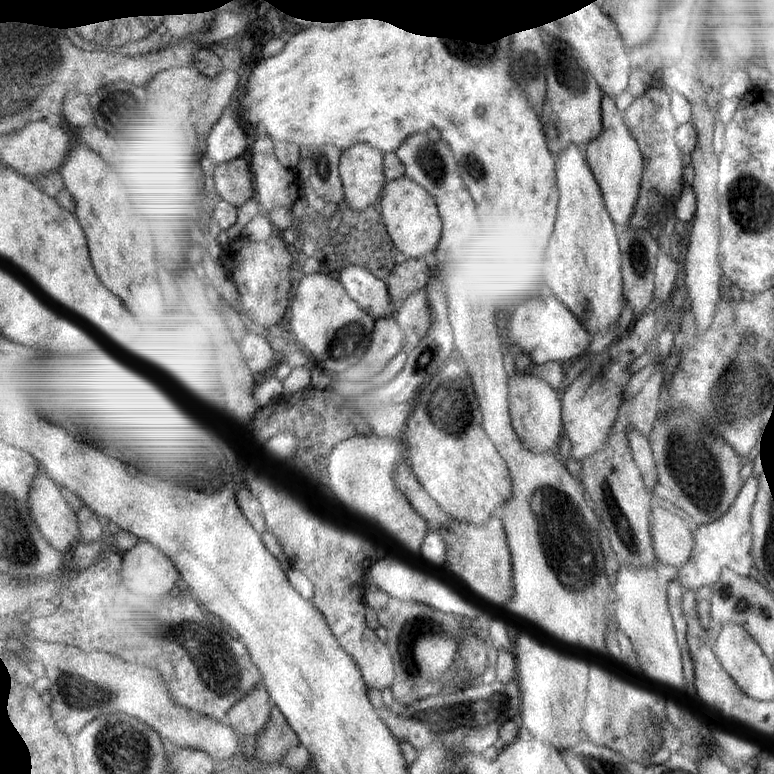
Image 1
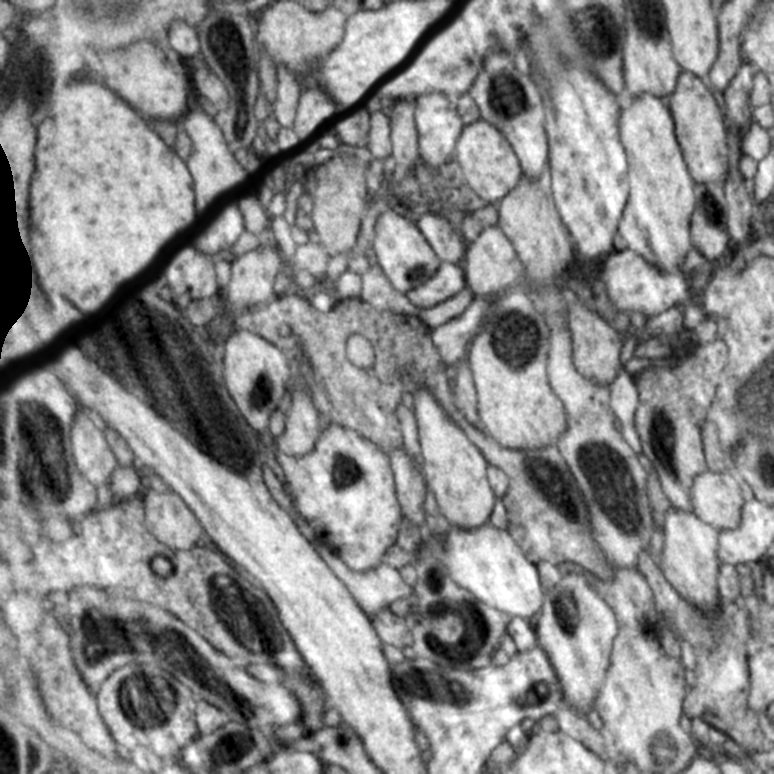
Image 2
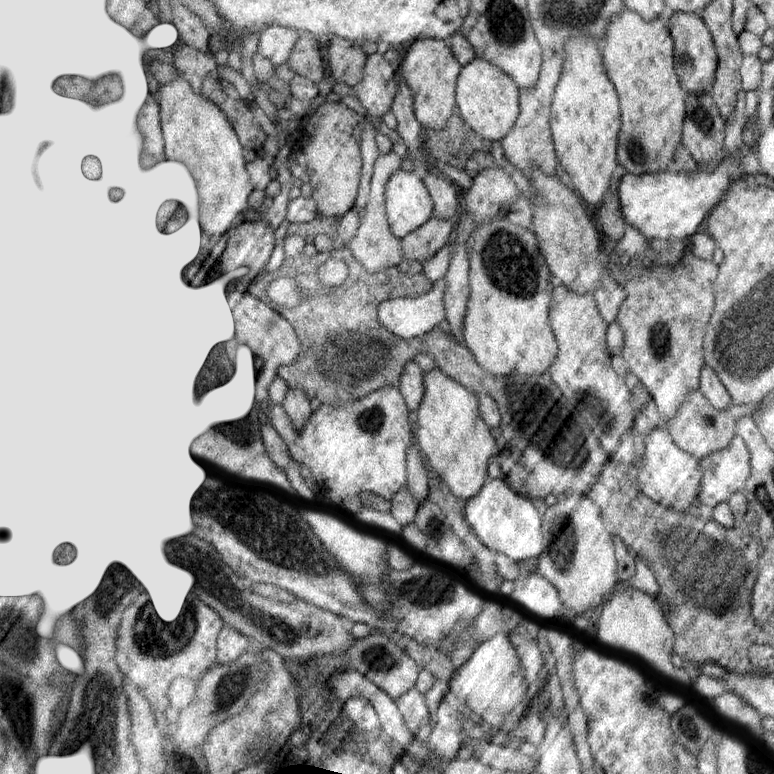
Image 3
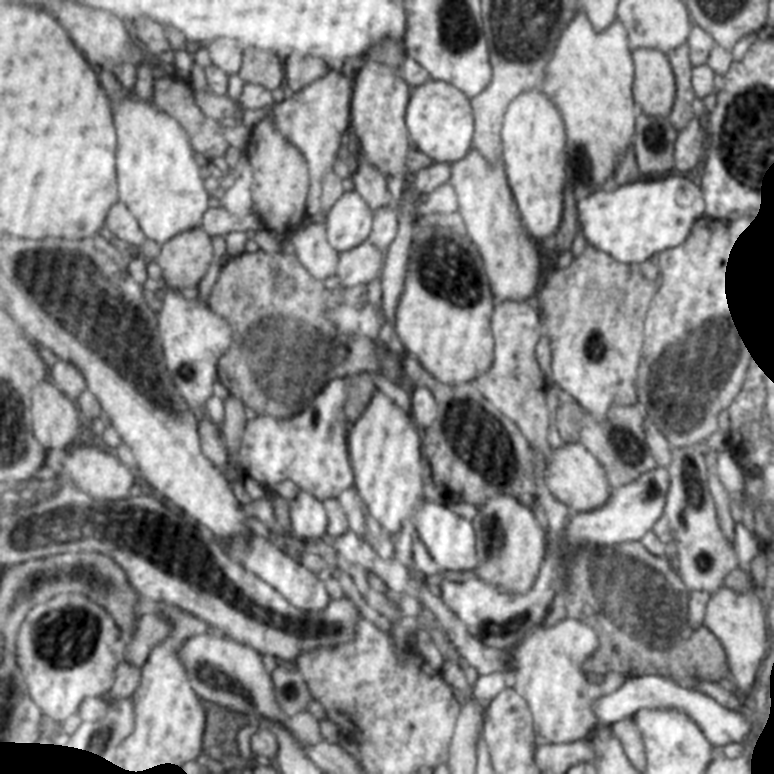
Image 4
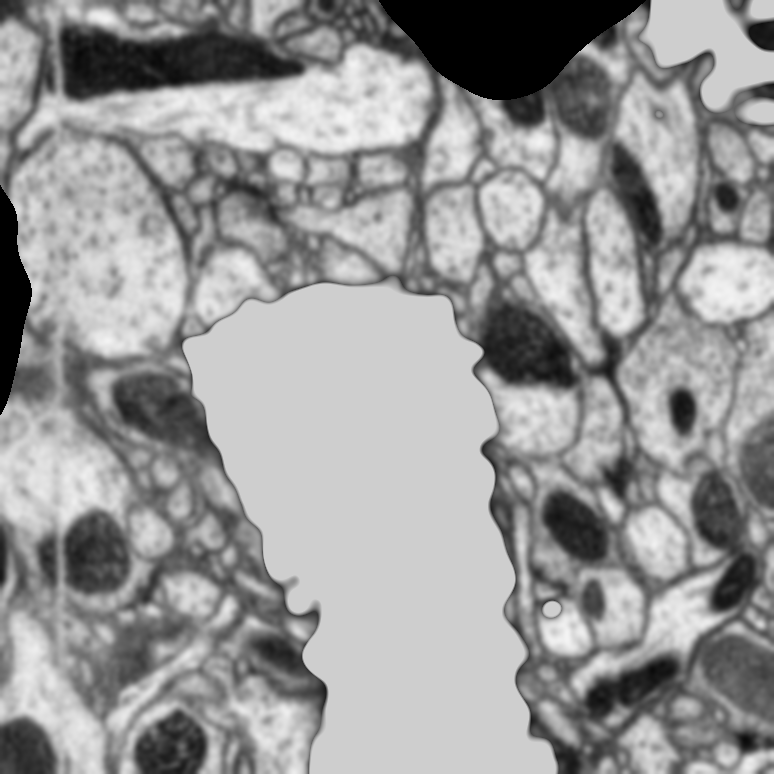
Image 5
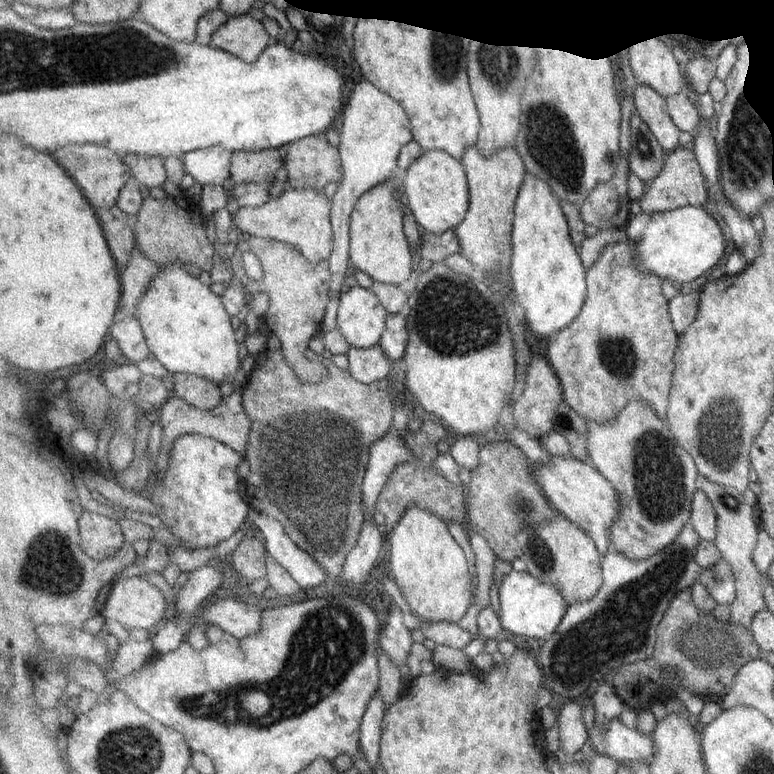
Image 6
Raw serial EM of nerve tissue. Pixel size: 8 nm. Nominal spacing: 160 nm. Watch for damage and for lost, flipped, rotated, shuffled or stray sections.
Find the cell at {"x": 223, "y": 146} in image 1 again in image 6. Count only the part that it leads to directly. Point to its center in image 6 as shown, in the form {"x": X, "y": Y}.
{"x": 212, "y": 166}

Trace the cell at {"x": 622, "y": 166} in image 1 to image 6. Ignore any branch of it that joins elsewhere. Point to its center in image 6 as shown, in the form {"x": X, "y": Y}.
{"x": 654, "y": 106}

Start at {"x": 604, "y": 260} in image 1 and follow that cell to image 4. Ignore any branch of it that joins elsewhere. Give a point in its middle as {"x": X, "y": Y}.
{"x": 591, "y": 79}

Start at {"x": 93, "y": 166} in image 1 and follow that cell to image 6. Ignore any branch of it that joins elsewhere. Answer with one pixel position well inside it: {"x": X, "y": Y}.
{"x": 187, "y": 326}

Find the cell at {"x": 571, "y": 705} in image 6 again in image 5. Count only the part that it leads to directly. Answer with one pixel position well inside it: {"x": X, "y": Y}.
{"x": 607, "y": 769}

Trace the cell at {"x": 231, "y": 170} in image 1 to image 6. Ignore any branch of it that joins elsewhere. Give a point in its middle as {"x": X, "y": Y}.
{"x": 251, "y": 167}

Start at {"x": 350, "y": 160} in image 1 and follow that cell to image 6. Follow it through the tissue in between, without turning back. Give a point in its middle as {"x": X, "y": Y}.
{"x": 379, "y": 247}

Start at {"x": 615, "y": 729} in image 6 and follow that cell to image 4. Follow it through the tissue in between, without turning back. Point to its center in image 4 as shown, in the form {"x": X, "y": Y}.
{"x": 721, "y": 726}

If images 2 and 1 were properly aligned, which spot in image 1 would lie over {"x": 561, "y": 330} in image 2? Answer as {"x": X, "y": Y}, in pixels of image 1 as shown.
{"x": 492, "y": 376}

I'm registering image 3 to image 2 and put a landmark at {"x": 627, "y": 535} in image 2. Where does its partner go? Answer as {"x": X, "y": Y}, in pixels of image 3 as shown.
{"x": 624, "y": 471}

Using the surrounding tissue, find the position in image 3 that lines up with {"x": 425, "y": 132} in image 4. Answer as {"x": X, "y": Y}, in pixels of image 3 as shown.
{"x": 473, "y": 112}

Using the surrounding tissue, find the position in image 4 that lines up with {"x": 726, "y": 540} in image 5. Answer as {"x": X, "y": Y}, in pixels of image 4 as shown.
{"x": 628, "y": 464}

